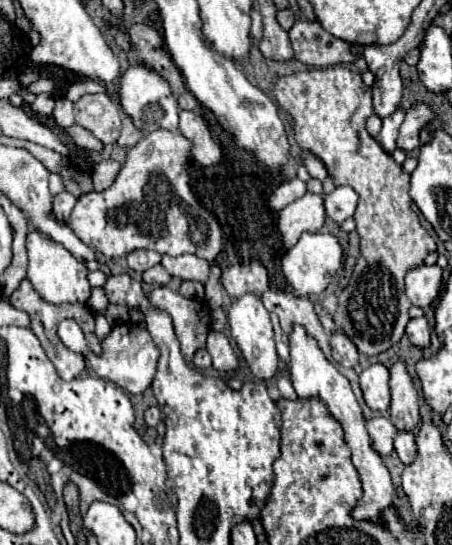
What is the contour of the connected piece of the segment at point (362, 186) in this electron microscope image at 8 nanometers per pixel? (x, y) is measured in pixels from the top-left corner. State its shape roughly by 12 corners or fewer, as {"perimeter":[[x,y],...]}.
{"perimeter":[[346,66],[276,84],[300,148],[358,194],[360,256],[332,314],[366,356],[398,344],[404,274],[434,240],[410,176],[366,132]]}

